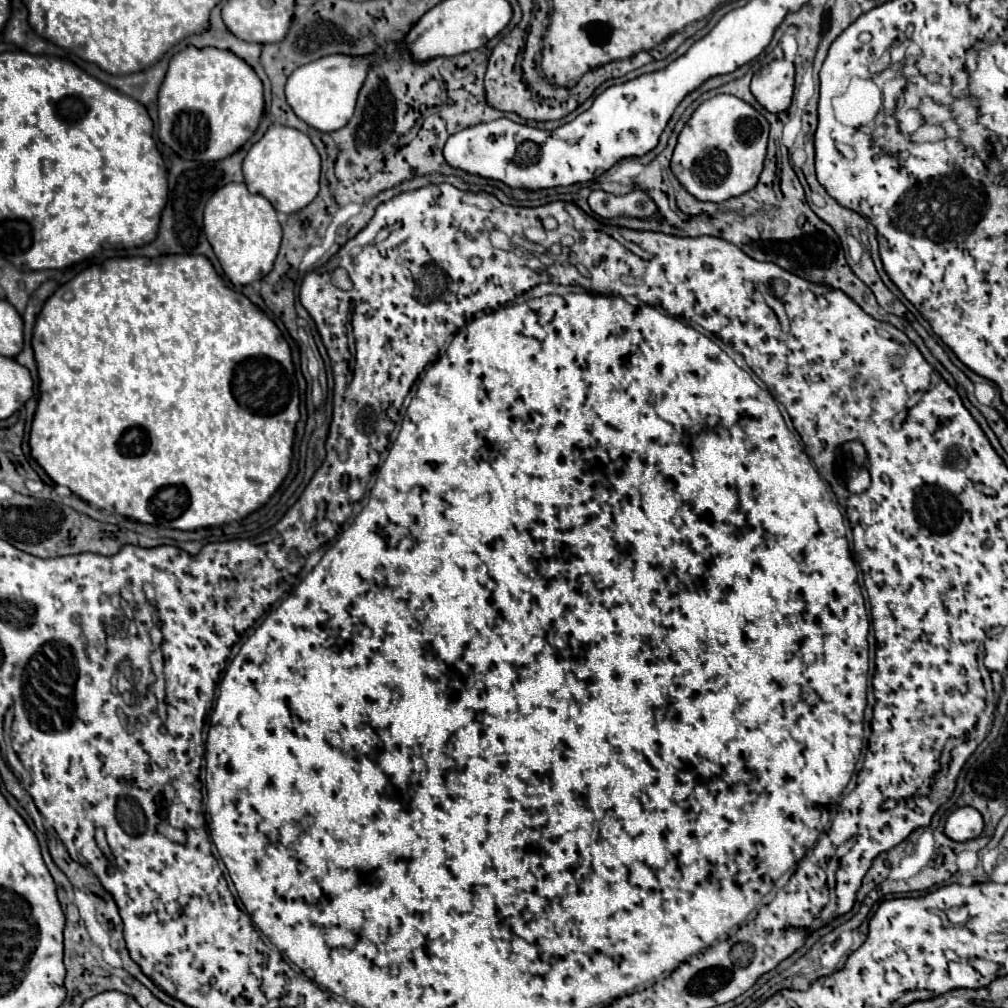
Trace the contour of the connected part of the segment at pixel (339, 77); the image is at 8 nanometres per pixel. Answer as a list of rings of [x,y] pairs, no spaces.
[[[327,55],[317,61],[311,61],[299,69],[295,69],[285,85],[285,97],[291,105],[293,113],[303,119],[307,125],[331,133],[347,125],[347,121],[353,117],[357,93],[367,77],[369,63],[373,63],[375,57],[347,57],[347,55]]]

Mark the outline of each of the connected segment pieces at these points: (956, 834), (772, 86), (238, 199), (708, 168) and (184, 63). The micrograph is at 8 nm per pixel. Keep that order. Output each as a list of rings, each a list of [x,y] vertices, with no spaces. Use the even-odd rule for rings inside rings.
[[[959,807],[947,817],[945,835],[953,841],[969,841],[979,837],[983,831],[983,817],[973,807]]]
[[[775,59],[751,79],[751,93],[771,113],[787,111],[793,97],[795,67],[787,59]]]
[[[231,183],[219,189],[203,215],[203,229],[223,267],[223,273],[233,285],[251,285],[263,279],[275,263],[281,245],[281,225],[273,205],[259,195],[247,191],[245,183]]]
[[[715,95],[703,101],[679,133],[671,169],[679,183],[699,201],[721,203],[751,191],[761,175],[767,151],[769,121],[735,95]]]
[[[187,47],[169,61],[169,69],[159,91],[159,139],[179,157],[187,157],[189,161],[219,161],[237,153],[251,139],[259,127],[263,111],[265,101],[261,79],[243,59],[221,49]]]

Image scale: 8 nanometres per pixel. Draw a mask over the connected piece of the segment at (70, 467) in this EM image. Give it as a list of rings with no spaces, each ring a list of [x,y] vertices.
[[[163,255],[153,259],[119,257],[85,269],[45,301],[33,329],[33,351],[41,393],[29,435],[31,455],[57,485],[69,487],[77,497],[99,509],[139,523],[181,531],[217,527],[241,521],[263,507],[291,469],[293,435],[299,421],[301,399],[289,345],[279,327],[243,293],[229,289],[213,269],[211,261],[203,255]]]

